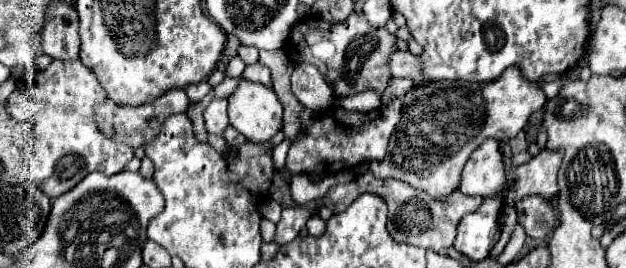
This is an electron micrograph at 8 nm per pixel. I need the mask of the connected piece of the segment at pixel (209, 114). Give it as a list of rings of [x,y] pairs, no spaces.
[[[213,99],[213,103],[205,109],[205,127],[213,135],[221,135],[229,125],[227,117],[227,99]]]

